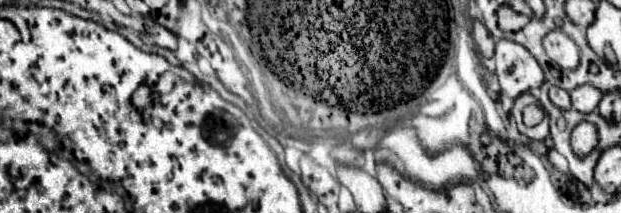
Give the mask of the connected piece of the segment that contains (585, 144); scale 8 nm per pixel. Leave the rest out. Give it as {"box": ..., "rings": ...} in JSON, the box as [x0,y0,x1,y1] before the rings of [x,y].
{"box":[571,122,597,158],"rings":[[[581,122],[571,134],[571,148],[579,158],[585,158],[597,146],[597,128],[589,122]]]}

